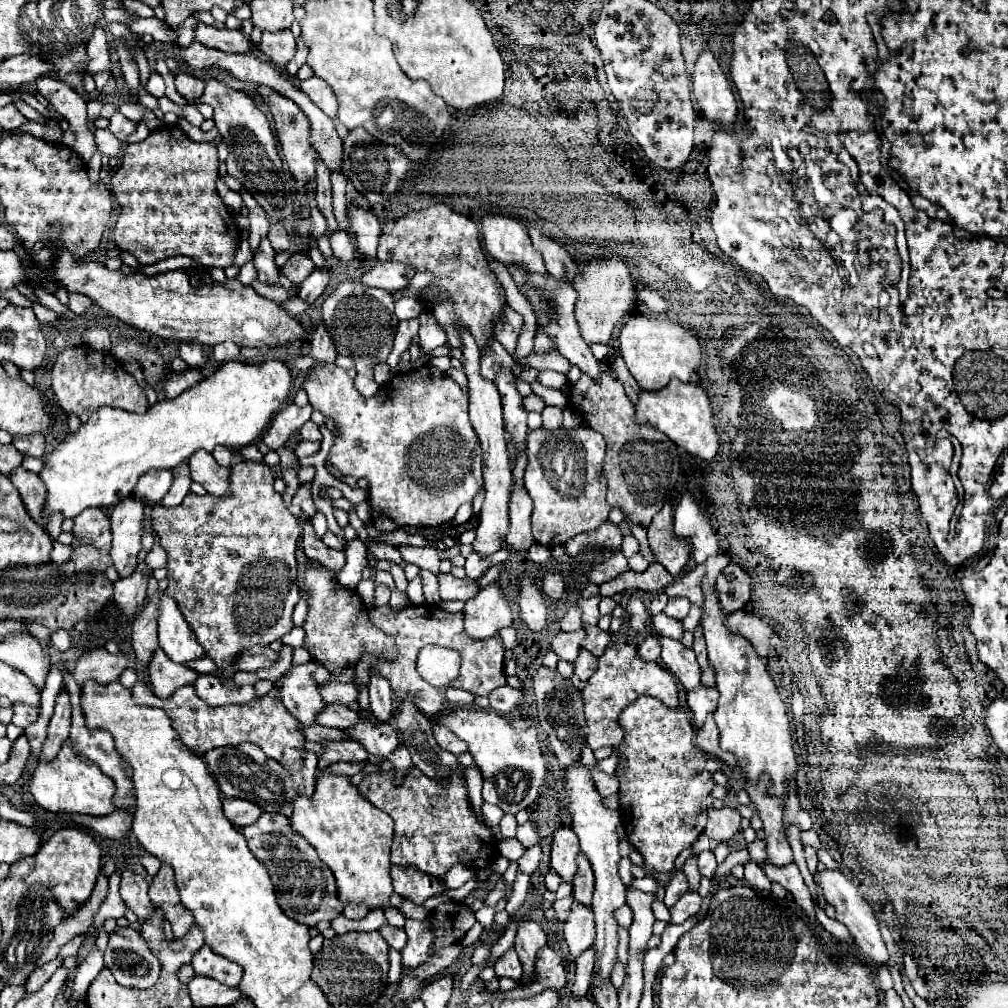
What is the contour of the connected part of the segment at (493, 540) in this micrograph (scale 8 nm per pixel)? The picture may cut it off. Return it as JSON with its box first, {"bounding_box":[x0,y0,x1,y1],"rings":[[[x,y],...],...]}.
{"bounding_box":[458,323,512,555],"rings":[[[460,323],[458,327],[460,339],[462,339],[462,367],[468,377],[468,393],[470,393],[470,421],[478,433],[480,445],[484,449],[484,487],[486,497],[482,503],[482,513],[478,517],[476,525],[476,539],[474,539],[474,551],[480,555],[492,555],[500,551],[500,537],[508,533],[508,499],[512,491],[512,469],[510,469],[510,457],[506,449],[506,433],[504,433],[504,421],[502,421],[502,409],[500,409],[500,395],[492,381],[486,381],[480,375],[480,349],[470,335],[470,331]]]}

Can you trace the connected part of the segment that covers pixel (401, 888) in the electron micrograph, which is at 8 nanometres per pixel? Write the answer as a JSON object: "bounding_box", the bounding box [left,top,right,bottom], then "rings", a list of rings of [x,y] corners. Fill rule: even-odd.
{"bounding_box":[392,865,446,905],"rings":[[[392,865],[392,883],[394,883],[394,891],[400,897],[410,899],[416,905],[422,905],[426,899],[436,897],[446,889],[444,879],[432,877],[418,869],[414,869],[414,877],[412,877],[412,869],[400,865]]]}

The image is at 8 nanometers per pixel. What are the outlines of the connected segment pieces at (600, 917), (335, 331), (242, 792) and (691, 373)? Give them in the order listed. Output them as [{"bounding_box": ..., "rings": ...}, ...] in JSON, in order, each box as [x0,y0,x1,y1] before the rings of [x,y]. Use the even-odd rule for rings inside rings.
[{"bounding_box":[564,765,626,999],"rings":[[[574,765],[572,769],[566,771],[564,775],[566,781],[566,793],[570,797],[570,813],[572,813],[572,829],[580,839],[580,849],[582,853],[588,857],[594,877],[596,877],[596,889],[594,889],[594,901],[592,901],[592,909],[594,909],[594,917],[596,917],[596,941],[594,941],[594,949],[596,949],[596,959],[594,959],[594,979],[592,985],[588,989],[588,999],[592,997],[594,987],[602,987],[606,981],[610,981],[610,973],[614,969],[614,965],[618,963],[618,955],[616,955],[616,947],[618,947],[618,921],[614,919],[614,911],[618,907],[622,907],[626,903],[626,887],[620,881],[618,875],[618,861],[620,861],[620,851],[618,851],[618,833],[616,827],[620,825],[620,813],[618,811],[608,811],[602,805],[602,797],[596,791],[590,773],[580,765]]]},{"bounding_box":[322,281,398,397],"rings":[[[344,281],[340,287],[336,287],[322,305],[322,319],[324,325],[336,345],[336,351],[340,355],[348,355],[356,363],[356,389],[364,397],[374,397],[378,391],[378,385],[372,377],[372,367],[378,363],[384,363],[392,351],[398,317],[394,313],[394,297],[392,293],[376,287],[362,285],[360,281]]]},{"bounding_box":[204,745,318,819],"rings":[[[228,745],[220,749],[212,749],[204,753],[204,761],[216,779],[220,791],[224,797],[240,797],[256,803],[268,813],[284,813],[288,819],[292,817],[292,801],[296,795],[306,795],[310,797],[314,793],[316,785],[316,769],[318,769],[318,759],[314,753],[308,753],[304,759],[304,769],[300,773],[288,773],[278,761],[272,761],[262,753],[262,749],[256,749],[254,745]]]},{"bounding_box":[618,315,702,391],"rings":[[[632,315],[628,323],[622,327],[618,341],[620,341],[618,351],[642,390],[658,391],[666,387],[672,377],[678,377],[684,383],[698,381],[698,367],[702,361],[700,341],[696,333],[692,333],[686,327],[680,327],[676,321]]]}]

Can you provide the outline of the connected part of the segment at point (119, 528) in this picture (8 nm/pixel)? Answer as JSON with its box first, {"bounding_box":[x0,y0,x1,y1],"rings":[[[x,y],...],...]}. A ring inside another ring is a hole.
{"bounding_box":[110,497,144,577],"rings":[[[126,497],[118,505],[114,505],[110,521],[112,521],[112,561],[122,577],[128,577],[138,563],[140,539],[142,539],[142,509],[144,501],[140,497]]]}

